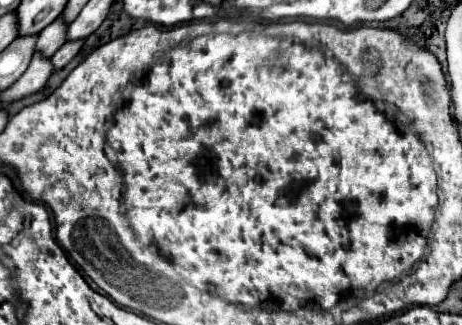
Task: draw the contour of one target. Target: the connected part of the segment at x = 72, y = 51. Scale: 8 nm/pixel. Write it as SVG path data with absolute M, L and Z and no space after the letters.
M67 41L67 43L51 57L51 63L55 65L55 69L65 67L65 65L79 53L81 45L83 45L83 41Z

